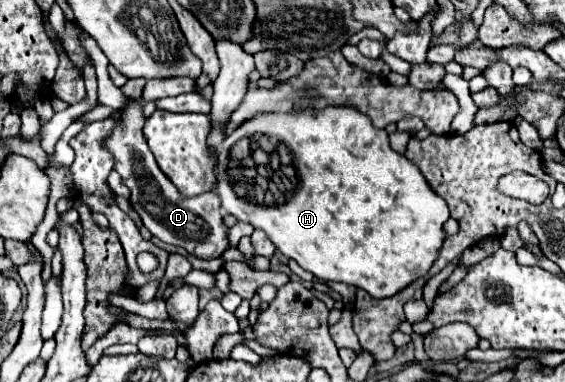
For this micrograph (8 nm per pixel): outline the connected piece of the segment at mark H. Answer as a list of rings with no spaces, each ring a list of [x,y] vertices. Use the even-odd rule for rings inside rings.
[[[326,107],[324,111],[306,109],[298,113],[260,113],[242,123],[218,147],[216,191],[222,209],[238,221],[262,229],[282,255],[294,259],[302,269],[320,281],[342,281],[368,291],[374,299],[400,293],[412,281],[424,277],[446,239],[444,223],[450,213],[446,201],[434,195],[418,167],[388,143],[388,133],[376,129],[368,115],[354,107]],[[240,139],[272,141],[264,161],[230,159],[232,147]]]

